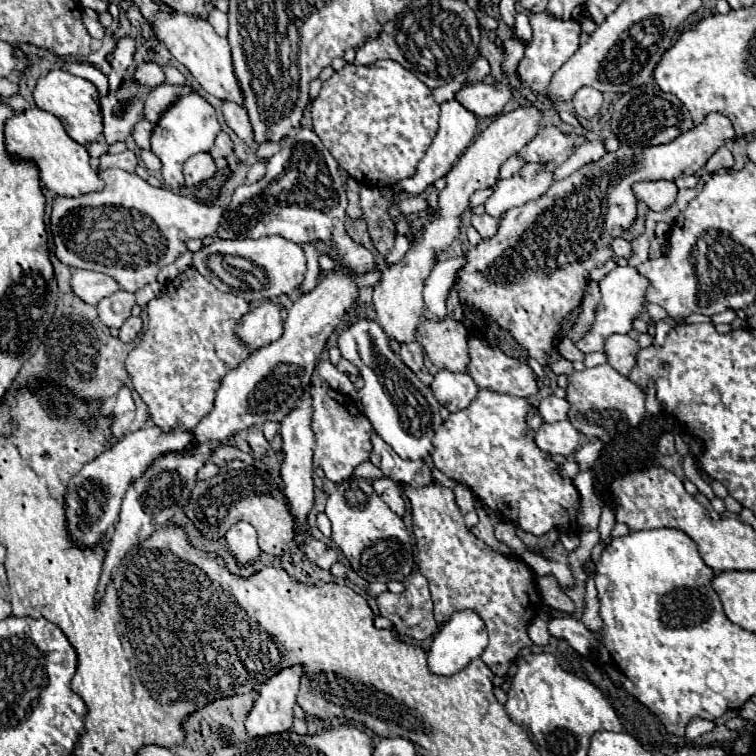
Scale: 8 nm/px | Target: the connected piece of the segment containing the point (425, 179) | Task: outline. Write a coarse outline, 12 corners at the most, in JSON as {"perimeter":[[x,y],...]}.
{"perimeter":[[455,97],[441,103],[439,131],[411,179],[395,193],[419,195],[447,175],[477,133]]}

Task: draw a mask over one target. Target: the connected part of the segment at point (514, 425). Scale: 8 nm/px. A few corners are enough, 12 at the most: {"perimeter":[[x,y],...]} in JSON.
{"perimeter":[[481,389],[433,463],[499,521],[579,535],[525,397]]}

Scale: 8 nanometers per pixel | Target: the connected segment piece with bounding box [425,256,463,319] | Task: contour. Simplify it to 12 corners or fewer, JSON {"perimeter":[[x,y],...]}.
{"perimeter":[[463,256],[439,261],[425,281],[429,311],[447,317],[447,291]]}

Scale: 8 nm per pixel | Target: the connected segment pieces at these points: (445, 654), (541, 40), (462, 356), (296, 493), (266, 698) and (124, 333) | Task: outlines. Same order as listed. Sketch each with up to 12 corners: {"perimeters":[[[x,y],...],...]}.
{"perimeters":[[[451,615],[429,649],[429,669],[453,675],[487,647],[483,619]],[[529,17],[519,77],[547,95],[551,75],[579,49],[573,19]],[[425,319],[417,331],[435,367],[467,373],[469,333]],[[309,389],[281,421],[281,479],[291,513],[313,507]],[[301,667],[261,687],[245,721],[249,737],[293,729]],[[129,317],[119,339],[133,343],[143,327],[141,317]]]}

